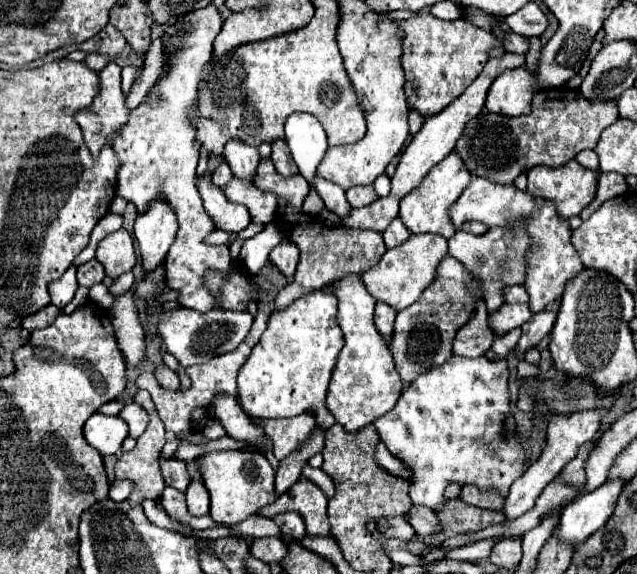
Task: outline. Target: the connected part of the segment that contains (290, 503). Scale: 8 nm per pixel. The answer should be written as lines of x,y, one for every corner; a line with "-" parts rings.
301,477
289,491
279,495
275,503
263,507
259,515
273,517
285,511
297,511
303,515
307,535
331,535
327,521
327,497
313,481

